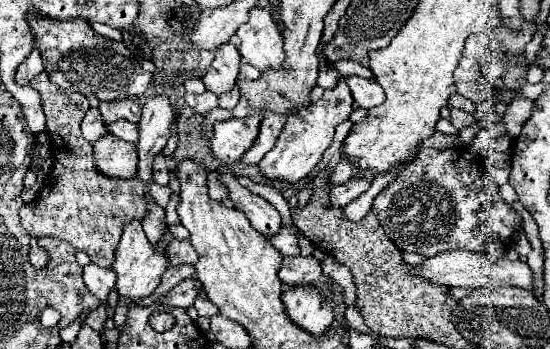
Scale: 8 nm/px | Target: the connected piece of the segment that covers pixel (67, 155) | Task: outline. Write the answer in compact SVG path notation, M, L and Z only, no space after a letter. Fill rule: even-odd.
M47 73L37 75L29 85L43 97L43 111L47 117L45 131L51 139L53 165L37 197L29 205L23 205L21 225L33 239L55 237L67 241L77 251L87 253L99 267L111 267L121 237L121 223L143 219L149 199L165 209L171 199L171 189L151 181L141 181L139 177L105 177L105 173L95 167L93 145L81 135L81 119L89 109L89 99L81 93L67 93L57 89L49 81Z

